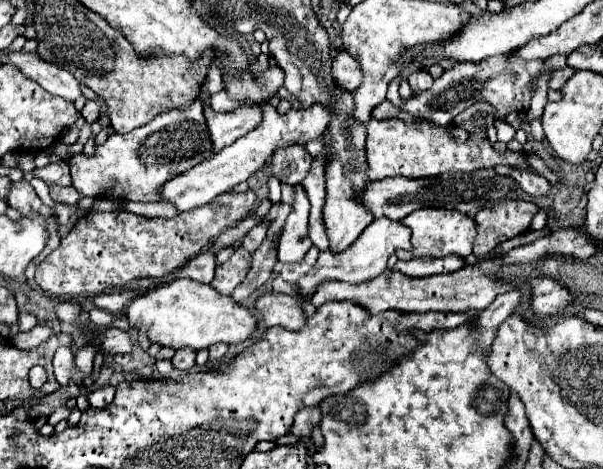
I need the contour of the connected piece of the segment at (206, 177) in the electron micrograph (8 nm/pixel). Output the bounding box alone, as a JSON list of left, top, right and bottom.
[166,89,334,211]

